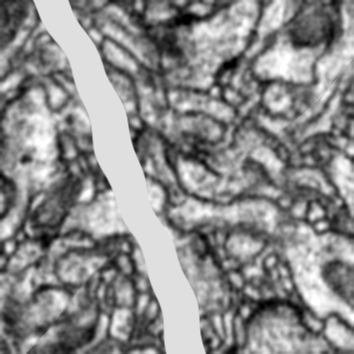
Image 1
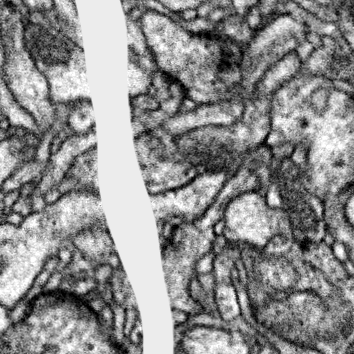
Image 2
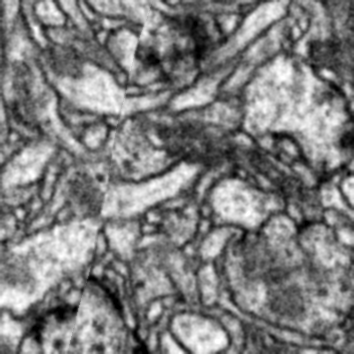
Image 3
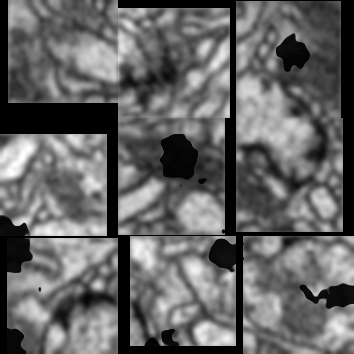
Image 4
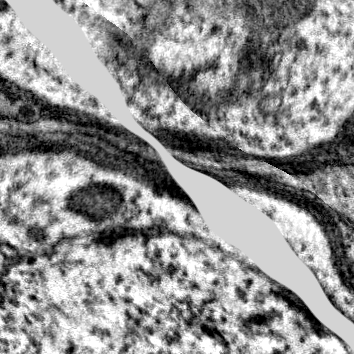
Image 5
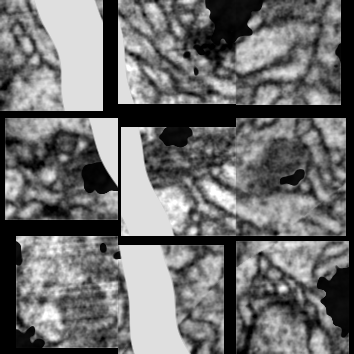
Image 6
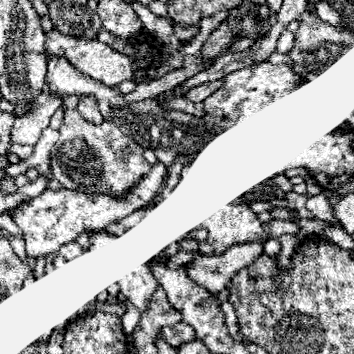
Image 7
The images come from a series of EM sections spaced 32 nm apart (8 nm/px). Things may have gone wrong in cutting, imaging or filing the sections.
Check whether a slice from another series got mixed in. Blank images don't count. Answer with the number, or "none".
5

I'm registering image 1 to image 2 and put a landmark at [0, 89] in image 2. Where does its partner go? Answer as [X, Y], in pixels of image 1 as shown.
[341, 96]

